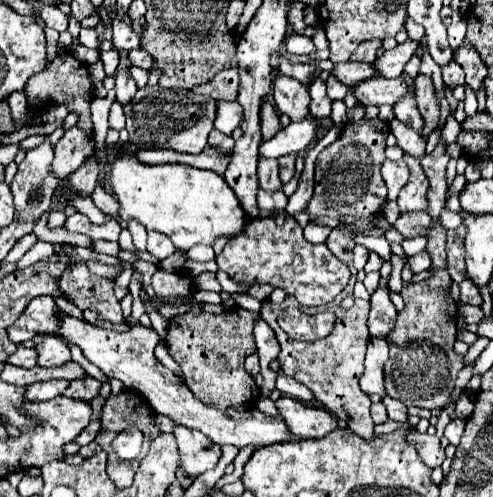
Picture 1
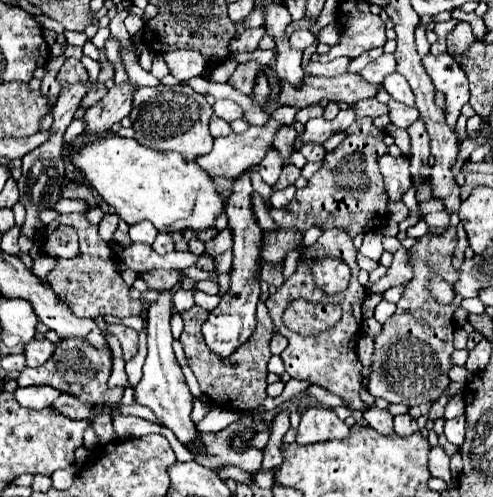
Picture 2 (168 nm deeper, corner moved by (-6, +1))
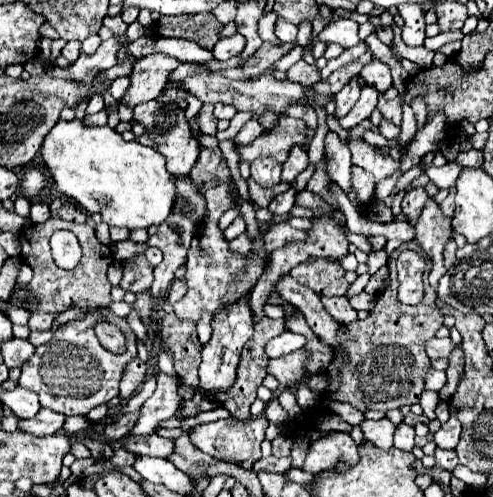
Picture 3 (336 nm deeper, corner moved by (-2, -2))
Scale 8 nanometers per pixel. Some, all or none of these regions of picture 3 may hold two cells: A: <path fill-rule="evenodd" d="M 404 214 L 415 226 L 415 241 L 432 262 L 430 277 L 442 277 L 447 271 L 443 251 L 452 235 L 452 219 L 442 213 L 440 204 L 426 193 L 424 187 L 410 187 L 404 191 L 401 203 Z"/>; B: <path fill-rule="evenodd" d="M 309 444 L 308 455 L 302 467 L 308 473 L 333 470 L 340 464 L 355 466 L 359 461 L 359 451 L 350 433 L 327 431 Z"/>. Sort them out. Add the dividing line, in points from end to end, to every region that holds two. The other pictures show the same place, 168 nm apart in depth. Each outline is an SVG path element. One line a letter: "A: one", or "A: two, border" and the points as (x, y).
A: two, border (429, 196), (419, 212), (418, 218), (414, 223), (415, 225)
B: one

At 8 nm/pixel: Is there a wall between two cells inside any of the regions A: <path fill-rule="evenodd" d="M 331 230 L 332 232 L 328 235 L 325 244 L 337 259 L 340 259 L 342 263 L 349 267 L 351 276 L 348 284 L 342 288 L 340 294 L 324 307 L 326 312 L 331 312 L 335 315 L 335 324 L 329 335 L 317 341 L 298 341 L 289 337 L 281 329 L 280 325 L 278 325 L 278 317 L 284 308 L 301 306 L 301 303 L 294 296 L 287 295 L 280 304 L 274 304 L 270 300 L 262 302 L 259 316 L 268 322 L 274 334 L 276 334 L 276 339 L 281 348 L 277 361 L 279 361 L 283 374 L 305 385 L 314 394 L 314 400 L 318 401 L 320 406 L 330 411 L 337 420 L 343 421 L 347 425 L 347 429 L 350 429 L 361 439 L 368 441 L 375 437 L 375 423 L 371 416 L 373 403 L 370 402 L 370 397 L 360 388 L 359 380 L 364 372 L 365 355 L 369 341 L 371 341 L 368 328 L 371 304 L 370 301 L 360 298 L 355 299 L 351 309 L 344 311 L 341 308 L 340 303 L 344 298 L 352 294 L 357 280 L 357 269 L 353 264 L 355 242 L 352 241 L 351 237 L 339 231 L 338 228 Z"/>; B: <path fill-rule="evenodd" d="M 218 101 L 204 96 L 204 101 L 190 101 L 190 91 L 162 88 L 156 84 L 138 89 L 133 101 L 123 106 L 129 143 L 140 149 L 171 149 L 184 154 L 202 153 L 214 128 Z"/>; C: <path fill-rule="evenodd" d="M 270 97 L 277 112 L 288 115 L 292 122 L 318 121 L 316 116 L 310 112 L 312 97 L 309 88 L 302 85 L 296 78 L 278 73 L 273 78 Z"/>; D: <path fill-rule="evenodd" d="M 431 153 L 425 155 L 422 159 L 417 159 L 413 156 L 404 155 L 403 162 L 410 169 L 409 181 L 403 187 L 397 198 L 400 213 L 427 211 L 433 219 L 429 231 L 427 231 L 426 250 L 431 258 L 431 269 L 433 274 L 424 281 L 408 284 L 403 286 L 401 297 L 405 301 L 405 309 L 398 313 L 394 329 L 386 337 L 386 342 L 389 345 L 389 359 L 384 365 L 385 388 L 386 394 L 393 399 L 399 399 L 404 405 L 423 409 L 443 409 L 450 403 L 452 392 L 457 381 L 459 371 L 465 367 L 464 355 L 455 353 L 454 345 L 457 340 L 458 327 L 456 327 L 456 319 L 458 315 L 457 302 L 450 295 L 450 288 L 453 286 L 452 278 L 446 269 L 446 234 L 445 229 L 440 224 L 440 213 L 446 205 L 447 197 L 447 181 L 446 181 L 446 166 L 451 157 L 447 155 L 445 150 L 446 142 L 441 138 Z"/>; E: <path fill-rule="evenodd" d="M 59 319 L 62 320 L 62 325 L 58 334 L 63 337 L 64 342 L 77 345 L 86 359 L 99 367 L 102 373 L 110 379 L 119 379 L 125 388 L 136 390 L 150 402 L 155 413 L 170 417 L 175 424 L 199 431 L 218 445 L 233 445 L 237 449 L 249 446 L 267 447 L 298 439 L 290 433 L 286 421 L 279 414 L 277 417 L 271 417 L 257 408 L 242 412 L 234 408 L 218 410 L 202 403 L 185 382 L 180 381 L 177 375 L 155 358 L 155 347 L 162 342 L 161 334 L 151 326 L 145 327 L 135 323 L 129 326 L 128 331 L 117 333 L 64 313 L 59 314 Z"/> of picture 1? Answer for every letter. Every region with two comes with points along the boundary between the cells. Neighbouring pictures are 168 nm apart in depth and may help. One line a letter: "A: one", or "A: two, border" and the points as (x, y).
A: one
B: one
C: one
D: two, border (419, 159), (429, 183), (426, 195), (428, 198), (427, 210)
E: one

